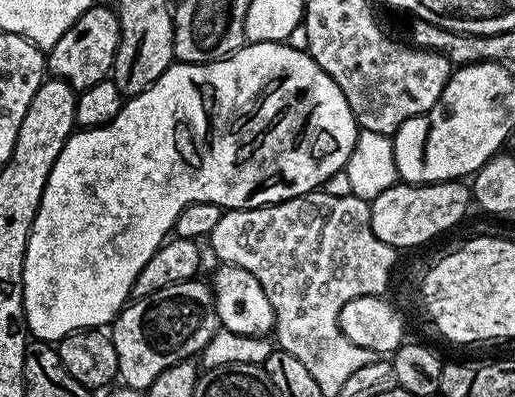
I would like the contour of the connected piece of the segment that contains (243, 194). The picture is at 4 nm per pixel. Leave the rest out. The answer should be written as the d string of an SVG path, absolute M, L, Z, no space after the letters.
M249 42L218 62L174 61L165 69L163 76L151 84L151 88L128 99L106 126L78 129L63 144L63 152L59 152L47 176L25 249L23 304L28 333L34 339L56 344L76 330L108 327L130 301L135 280L139 272L143 272L143 264L147 264L147 260L151 260L151 256L155 256L157 249L170 237L177 218L188 206L196 202L210 202L225 210L250 210L312 194L324 187L325 181L335 176L335 172L345 169L358 133L357 121L347 104L347 96L339 92L339 84L335 84L335 80L331 80L331 76L327 76L327 72L323 72L323 68L319 68L319 64L315 64L313 57L305 50L297 50L285 42Z

